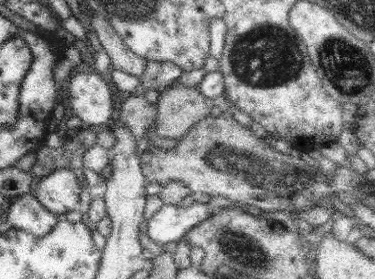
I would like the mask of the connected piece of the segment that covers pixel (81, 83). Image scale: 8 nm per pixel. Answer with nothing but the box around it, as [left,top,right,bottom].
[69,72,116,129]

